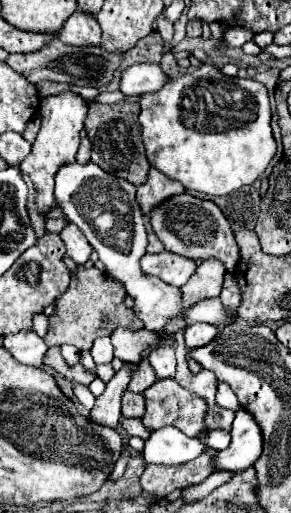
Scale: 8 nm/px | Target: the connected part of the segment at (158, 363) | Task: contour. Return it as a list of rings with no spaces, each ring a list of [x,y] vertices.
[[[160,346],[148,356],[152,368],[156,370],[156,376],[160,380],[172,378],[176,372],[176,358],[174,358],[174,348],[172,346]]]

